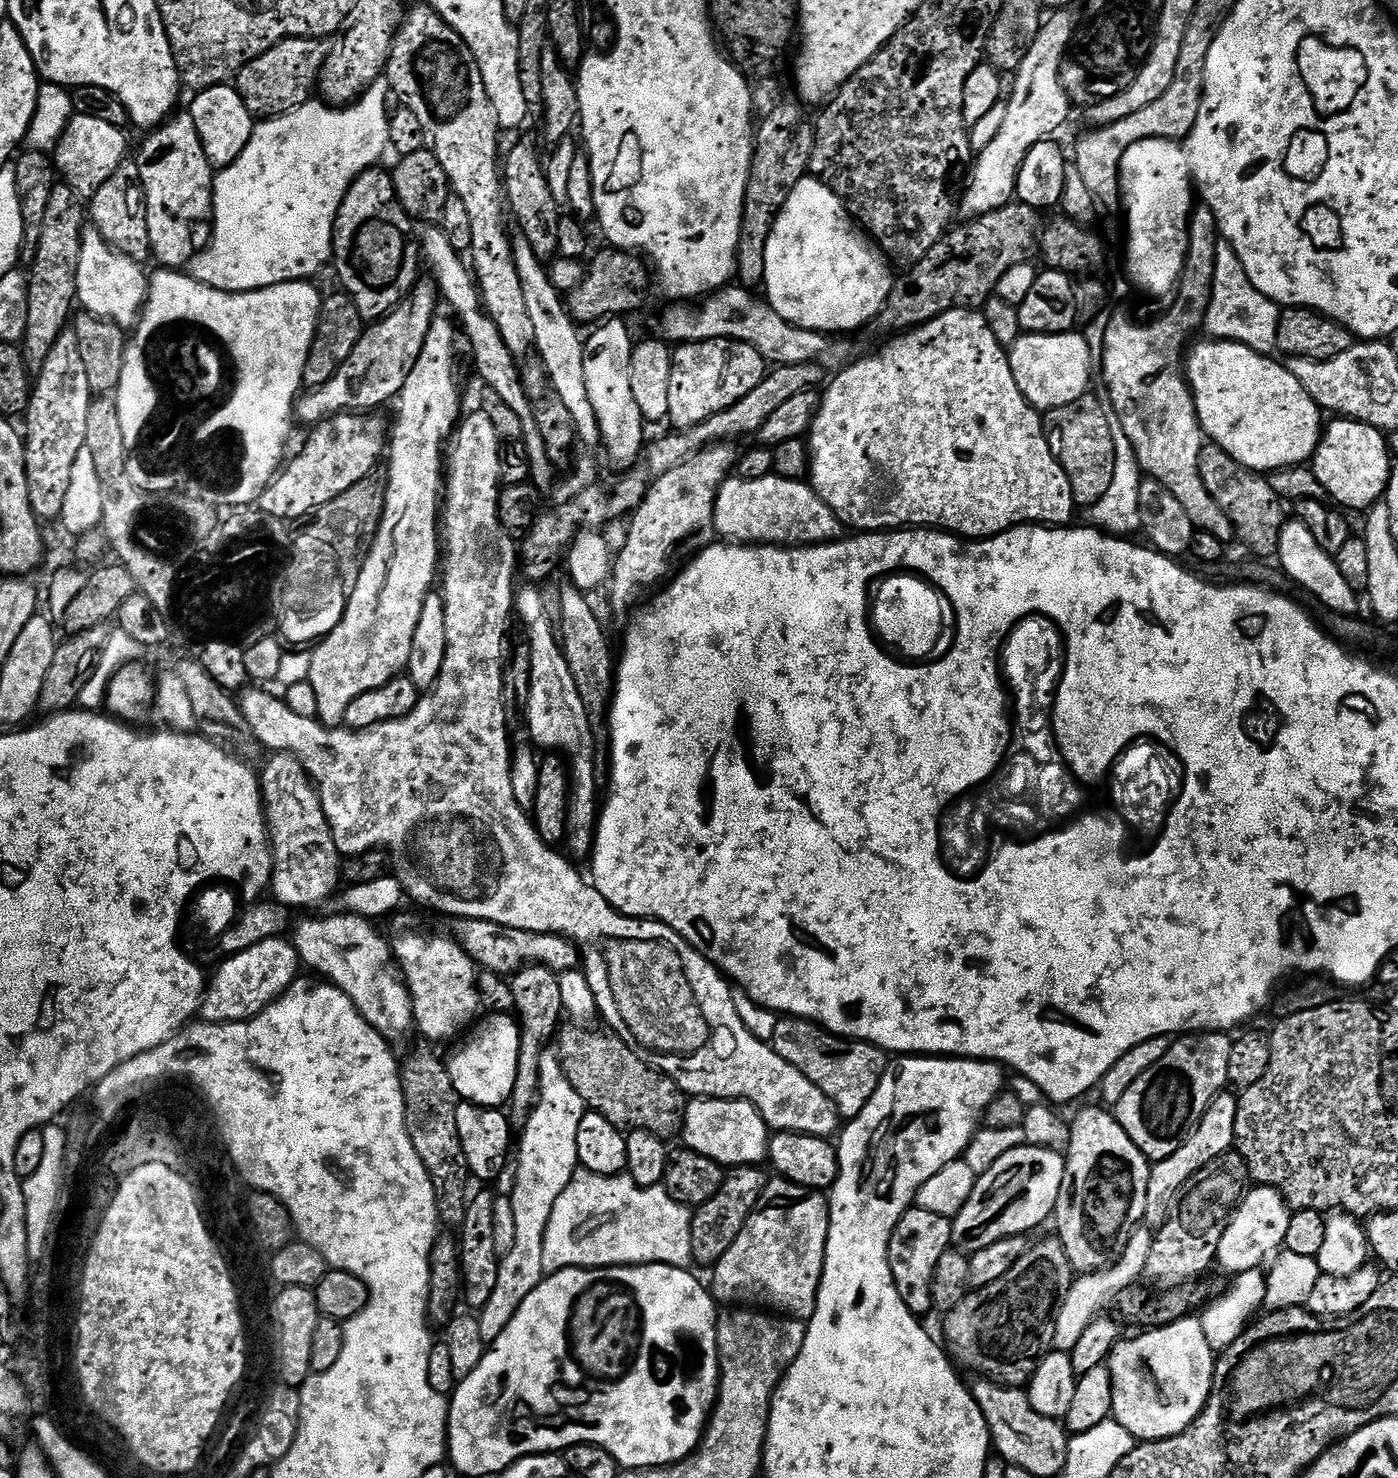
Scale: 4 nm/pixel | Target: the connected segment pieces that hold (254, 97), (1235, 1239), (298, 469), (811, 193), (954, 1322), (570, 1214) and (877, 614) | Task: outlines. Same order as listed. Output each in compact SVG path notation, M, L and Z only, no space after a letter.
M307 36L278 42L251 60L234 81L242 102L246 102L246 110L250 110L254 118L271 118L285 116L307 104L317 87L329 51L329 45L323 39Z
M1257 1185L1245 1193L1244 1199L1233 1213L1226 1234L1222 1236L1217 1252L1217 1265L1223 1267L1230 1276L1261 1267L1262 1262L1276 1249L1285 1245L1292 1218L1292 1210L1284 1195L1274 1187Z
M337 414L331 420L315 425L296 457L283 465L282 471L268 485L258 501L264 516L282 518L289 522L311 517L322 506L334 502L350 486L362 482L377 470L380 455L386 452L386 428L376 420L364 420L360 414Z
M805 178L794 186L790 198L776 217L770 238L766 242L766 270L763 291L768 305L786 322L825 334L856 332L863 324L877 319L894 295L889 261L875 240L853 220L848 206L825 186L819 178Z
M1058 1238L1040 1240L1029 1247L1027 1254L1018 1258L1010 1270L998 1282L985 1288L969 1291L967 1296L943 1317L944 1336L948 1339L947 1351L957 1365L965 1364L977 1377L993 1380L995 1384L1024 1386L1031 1381L1045 1356L1053 1351L1058 1305L1071 1290L1074 1269L1062 1242Z
M577 1168L574 1178L570 1178L570 1186L562 1192L562 1198L555 1203L554 1214L550 1214L547 1226L547 1238L544 1240L543 1266L545 1273L561 1272L567 1268L626 1268L634 1264L669 1264L675 1268L688 1268L692 1259L692 1218L689 1205L679 1204L663 1186L643 1188L638 1186L627 1174L619 1176L603 1176L594 1174L585 1168Z
M881 578L871 580L868 588L864 588L864 628L868 628L868 641L896 668L936 668L936 664L944 664L960 648L960 608L956 608L956 600L948 596L948 590L931 586L908 588L904 580L907 579Z

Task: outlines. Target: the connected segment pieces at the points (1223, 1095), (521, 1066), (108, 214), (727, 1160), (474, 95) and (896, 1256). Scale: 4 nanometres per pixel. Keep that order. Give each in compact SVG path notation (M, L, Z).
M1228 1090L1221 1092L1206 1110L1202 1122L1192 1133L1192 1137L1177 1152L1170 1154L1170 1158L1158 1160L1152 1164L1146 1220L1153 1229L1159 1230L1168 1223L1182 1193L1193 1183L1194 1178L1199 1177L1213 1160L1226 1152L1233 1151L1236 1142L1238 1100L1231 1094L1233 1095Z
M541 964L523 967L511 977L512 997L516 1003L514 1009L520 1026L520 1058L518 1060L518 1078L514 1080L514 1090L510 1101L510 1119L513 1125L524 1126L528 1123L537 1100L540 1099L540 1063L546 1059L544 1047L553 1043L566 1013L562 1002L560 977Z
M132 158L125 160L122 166L118 166L118 170L114 170L110 182L106 182L106 186L102 186L102 190L98 190L98 194L94 194L90 201L90 220L102 234L102 238L106 238L113 250L141 262L153 259L150 230L146 226L147 213L148 205L144 203L140 171Z
M692 1098L684 1110L682 1140L687 1147L725 1166L760 1166L768 1160L770 1129L764 1115L748 1100Z
M431 6L416 8L407 13L399 32L392 41L392 53L388 55L386 79L391 91L400 99L405 108L414 110L422 125L424 143L434 153L442 169L448 175L451 191L455 199L466 202L470 214L470 234L472 250L470 268L479 287L483 309L496 324L506 346L517 358L524 355L535 345L534 325L526 310L526 294L522 294L522 278L518 278L518 266L512 253L513 237L504 229L506 220L506 193L502 179L502 148L500 136L502 129L496 120L494 106L487 96L482 70L471 53L470 46L448 25Z
M915 1206L909 1208L892 1231L892 1241L888 1247L892 1277L902 1302L906 1302L906 1306L917 1318L924 1318L927 1312L933 1311L932 1279L942 1254L949 1251L952 1243L952 1220L942 1214L930 1214L930 1210Z

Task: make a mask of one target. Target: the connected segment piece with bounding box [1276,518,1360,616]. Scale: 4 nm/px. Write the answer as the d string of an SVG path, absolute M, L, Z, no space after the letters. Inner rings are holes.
M1289 519L1285 523L1276 556L1279 571L1283 572L1289 581L1292 580L1300 588L1305 588L1316 600L1321 600L1326 607L1336 616L1356 616L1359 613L1360 604L1358 594L1347 584L1346 578L1342 578L1342 573L1338 570L1335 556L1331 556L1314 539L1314 534L1306 530L1306 526L1301 520Z

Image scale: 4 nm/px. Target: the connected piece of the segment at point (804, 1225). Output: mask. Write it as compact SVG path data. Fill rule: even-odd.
M783 1178L769 1179L748 1225L711 1269L713 1297L721 1305L755 1306L790 1320L811 1320L824 1274L828 1201L823 1191L803 1188ZM763 1292L772 1296L764 1297Z

